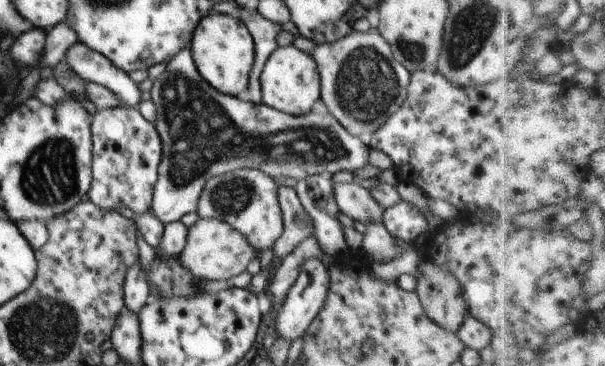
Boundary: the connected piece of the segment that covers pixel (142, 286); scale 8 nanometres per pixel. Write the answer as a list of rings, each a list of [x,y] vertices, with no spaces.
[[[139,262],[132,264],[126,272],[123,290],[124,303],[127,311],[138,313],[151,299],[146,270]]]

